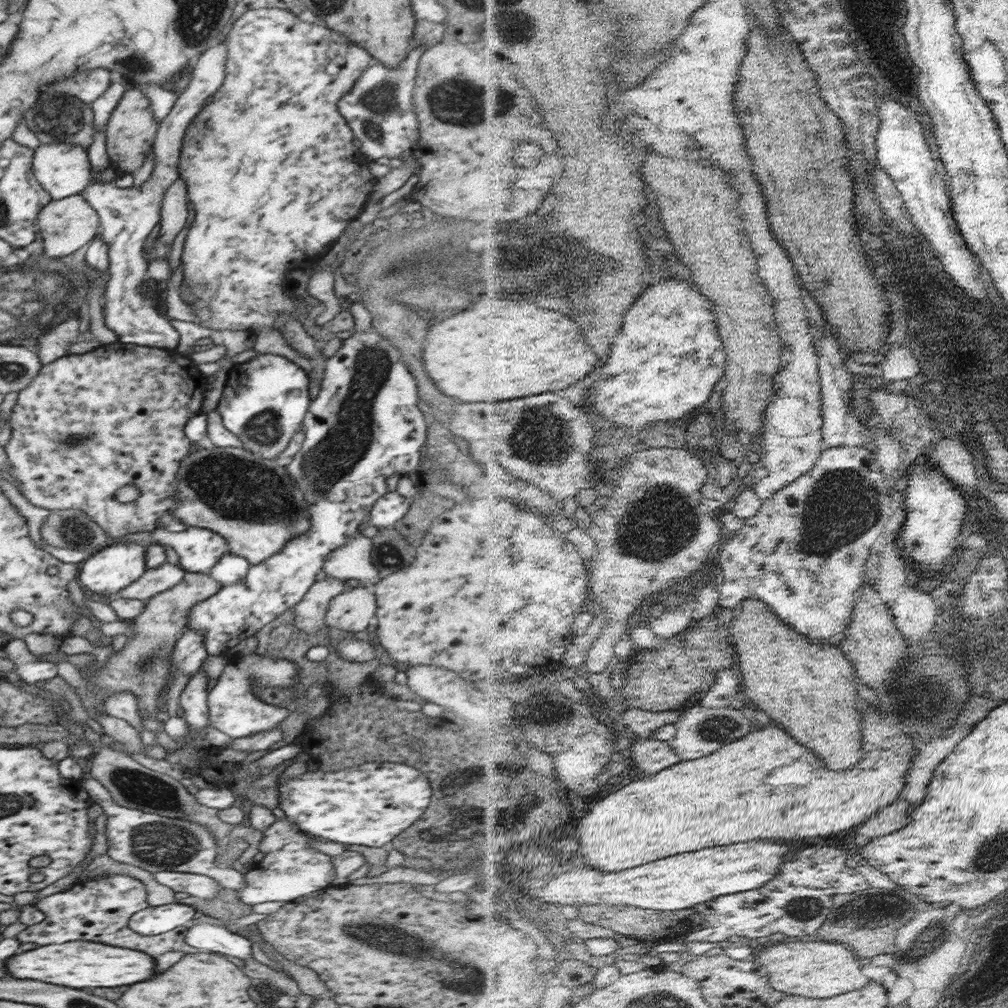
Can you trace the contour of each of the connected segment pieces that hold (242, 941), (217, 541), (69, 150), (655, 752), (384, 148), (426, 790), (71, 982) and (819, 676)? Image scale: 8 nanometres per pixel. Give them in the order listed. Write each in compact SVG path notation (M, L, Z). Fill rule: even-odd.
M188 924L185 942L202 953L218 953L240 959L252 957L252 942L240 933L215 924Z
M158 527L152 532L152 541L172 547L178 554L182 568L191 573L206 573L226 554L226 540L200 527L188 527L184 532L169 532L164 527Z
M41 144L35 150L32 161L33 172L42 188L52 200L62 199L81 192L92 182L91 162L87 150L75 144Z
M657 737L641 739L628 755L630 762L641 768L645 776L654 776L683 761L674 745Z
M428 46L413 48L395 67L372 63L360 75L352 90L338 101L338 110L347 125L362 144L359 149L364 156L376 161L378 158L404 158L413 155L418 142L418 120L413 105L416 68Z
M372 762L362 766L349 767L340 771L320 771L319 768L309 769L300 776L283 780L279 776L279 807L284 810L286 818L297 824L306 833L316 835L330 842L341 842L345 845L362 844L362 846L384 846L403 830L412 826L419 819L426 806L430 804L432 788L425 774L406 764L392 762Z
M66 942L58 946L40 946L24 954L12 956L6 964L8 972L20 980L40 980L68 988L116 988L148 980L156 974L154 960L146 953L96 942Z
M750 597L732 626L732 641L739 651L742 685L747 696L760 704L774 720L792 730L804 746L812 746L832 770L854 768L864 758L864 714L858 710L859 670L840 646L813 641L795 626L789 625L761 598Z

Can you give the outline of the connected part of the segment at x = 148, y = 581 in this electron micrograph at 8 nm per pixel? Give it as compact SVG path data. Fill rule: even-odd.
M164 563L158 568L146 568L145 573L138 580L122 589L119 593L105 594L104 600L116 600L118 598L135 598L136 600L147 600L150 597L160 594L176 586L186 572L180 567L175 567L171 563Z

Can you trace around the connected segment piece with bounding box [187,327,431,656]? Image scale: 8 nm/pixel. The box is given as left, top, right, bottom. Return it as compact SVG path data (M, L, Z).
M374 327L366 333L352 331L352 337L344 340L344 345L328 358L318 398L311 401L304 417L304 443L296 456L284 466L310 504L309 530L290 540L284 549L260 564L250 565L247 575L236 584L222 586L210 598L190 607L187 626L203 632L209 655L229 654L233 646L253 636L279 614L293 609L314 584L314 577L322 570L327 556L348 544L350 537L359 532L358 528L369 522L373 504L381 496L397 489L400 476L406 476L419 467L420 448L431 444L426 417L416 407L419 398L416 379L402 362L399 350Z

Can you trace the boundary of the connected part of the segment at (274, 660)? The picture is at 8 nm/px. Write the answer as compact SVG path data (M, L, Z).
M252 652L249 655L231 657L230 666L224 667L222 676L217 680L216 686L207 693L207 705L211 726L238 739L253 734L270 731L278 727L291 713L282 708L262 701L253 693L252 684L265 687L265 690L277 688L292 688L300 683L298 674L301 670L299 664L288 662L286 659L274 656L262 656Z

